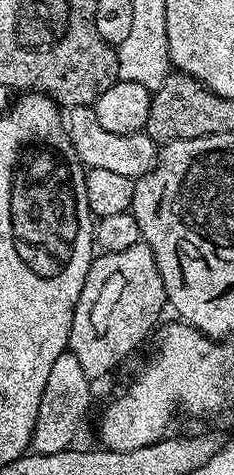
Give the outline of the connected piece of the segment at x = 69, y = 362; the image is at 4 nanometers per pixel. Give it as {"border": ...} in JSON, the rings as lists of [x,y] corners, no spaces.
{"border":[[[66,349],[55,360],[55,365],[51,365],[51,374],[47,377],[47,385],[43,389],[43,401],[39,401],[39,417],[31,444],[36,454],[59,453],[74,446],[73,438],[89,411],[89,387],[91,381],[83,373],[83,365],[79,365],[78,358]]]}

